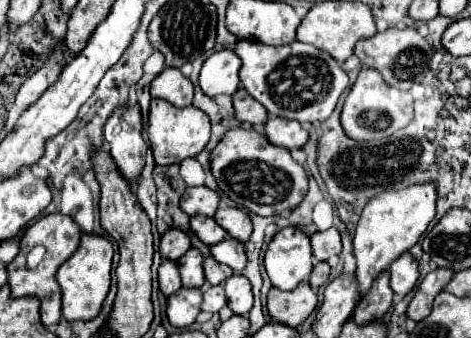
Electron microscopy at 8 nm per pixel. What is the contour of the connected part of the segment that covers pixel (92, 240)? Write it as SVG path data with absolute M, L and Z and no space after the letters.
M81 232L77 252L71 258L67 258L67 262L63 262L57 270L57 282L63 292L63 316L69 322L91 320L99 314L111 284L111 258L113 258L113 244L109 238L101 234Z

